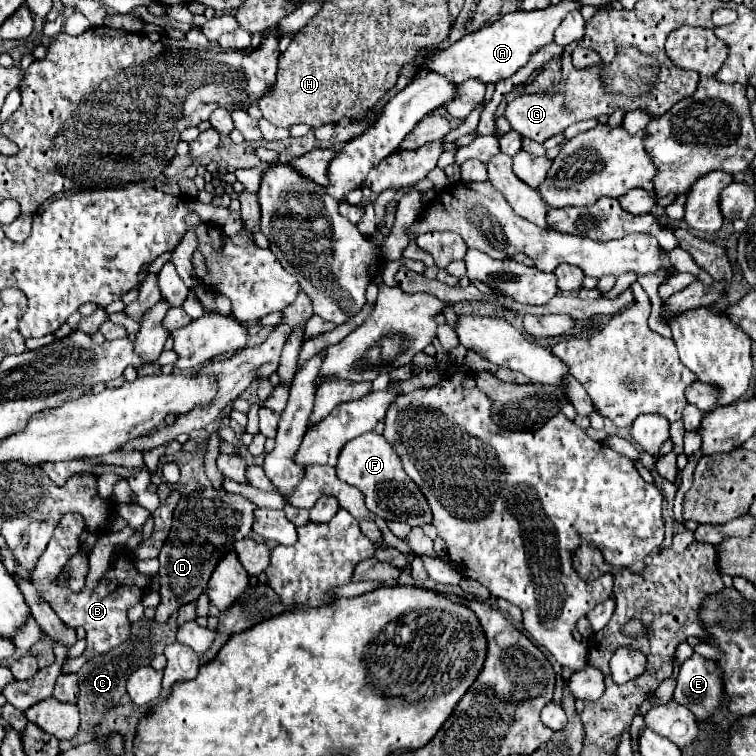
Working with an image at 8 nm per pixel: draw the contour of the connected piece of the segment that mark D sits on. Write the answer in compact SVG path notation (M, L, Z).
M204 488L182 496L176 510L172 530L160 550L160 604L156 606L156 620L166 622L182 604L198 600L222 556L234 544L252 532L252 518L258 506L240 494L226 490Z

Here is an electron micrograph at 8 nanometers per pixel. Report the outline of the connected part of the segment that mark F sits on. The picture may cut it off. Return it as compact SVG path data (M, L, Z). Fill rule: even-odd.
M366 432L354 440L350 440L344 450L340 452L338 464L338 478L360 488L366 496L366 506L382 520L398 520L406 522L410 526L424 526L432 522L432 512L430 506L426 504L426 498L422 498L422 490L406 476L402 462L390 442L376 434L376 432Z

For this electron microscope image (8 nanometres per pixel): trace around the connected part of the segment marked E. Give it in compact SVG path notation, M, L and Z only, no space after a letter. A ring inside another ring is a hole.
M692 654L678 672L674 700L690 708L698 720L708 720L722 698L724 690L718 664L700 654Z

